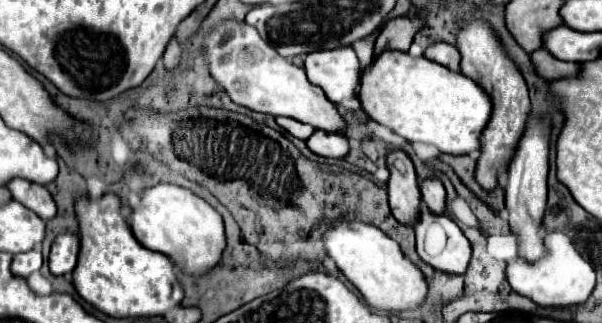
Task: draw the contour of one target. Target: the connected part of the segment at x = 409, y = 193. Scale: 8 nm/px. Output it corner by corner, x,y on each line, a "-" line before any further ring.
393,151
387,157
387,167
391,173
387,183
391,213
399,223
413,227
421,213
421,193
413,163
403,151

